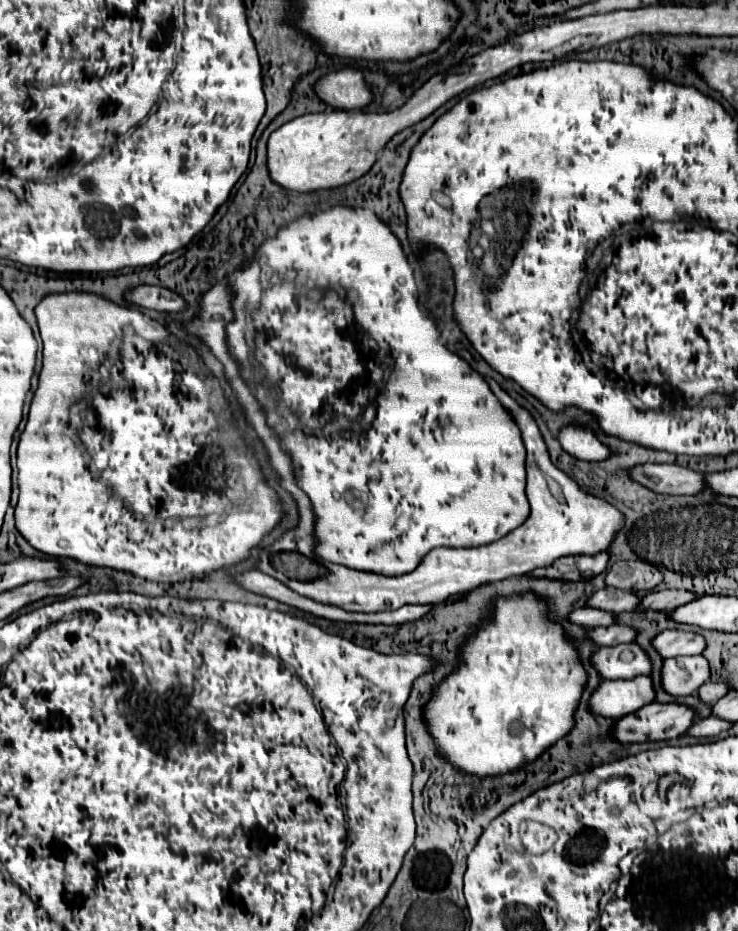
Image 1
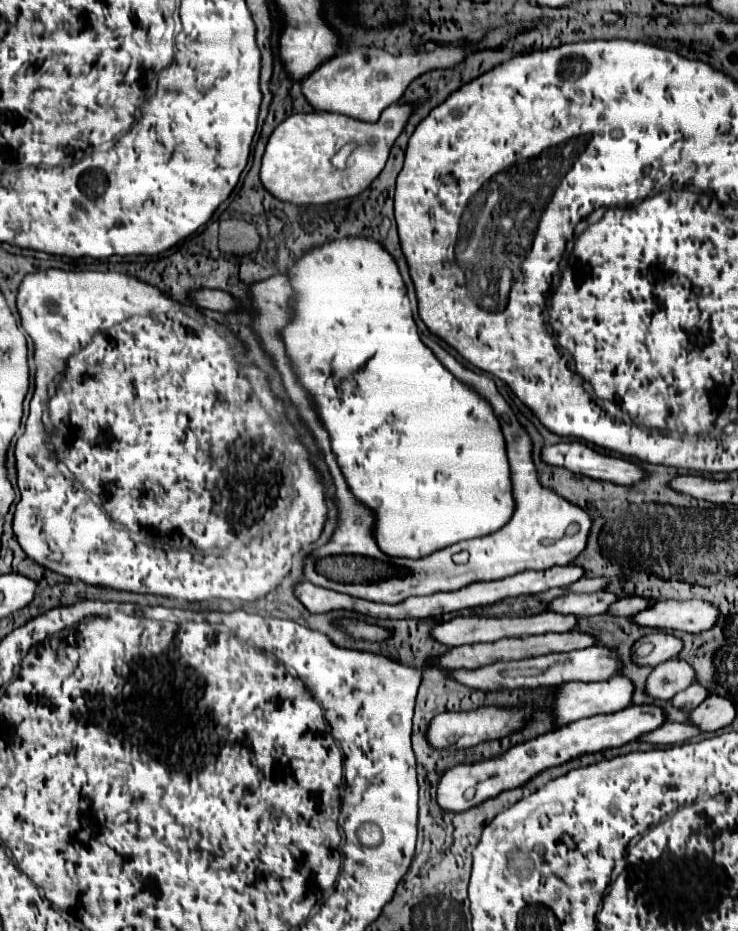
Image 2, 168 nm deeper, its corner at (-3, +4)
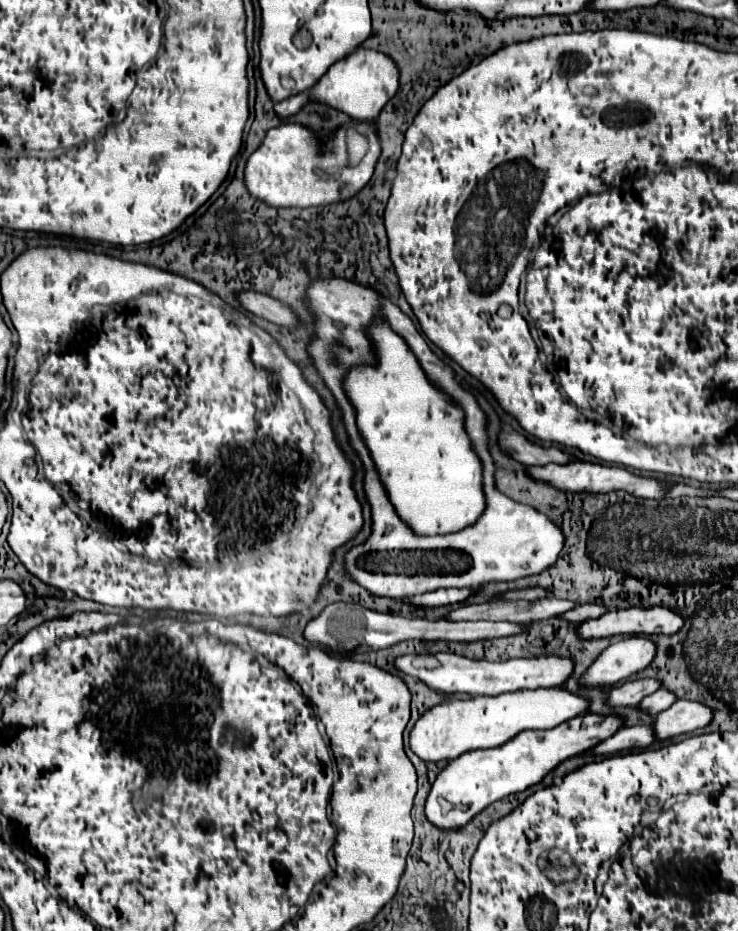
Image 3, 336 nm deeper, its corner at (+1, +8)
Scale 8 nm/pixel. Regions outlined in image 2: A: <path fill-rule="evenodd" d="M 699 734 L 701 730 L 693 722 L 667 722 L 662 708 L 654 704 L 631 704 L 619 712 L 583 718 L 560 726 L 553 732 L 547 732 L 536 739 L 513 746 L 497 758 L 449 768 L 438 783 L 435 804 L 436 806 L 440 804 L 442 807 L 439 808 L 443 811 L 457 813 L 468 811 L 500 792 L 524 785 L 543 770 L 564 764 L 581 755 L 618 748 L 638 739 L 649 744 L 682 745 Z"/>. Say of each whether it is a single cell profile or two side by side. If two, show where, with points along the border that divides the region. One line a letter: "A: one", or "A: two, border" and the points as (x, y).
A: two, border (666, 720), (658, 729), (645, 733), (639, 739)

